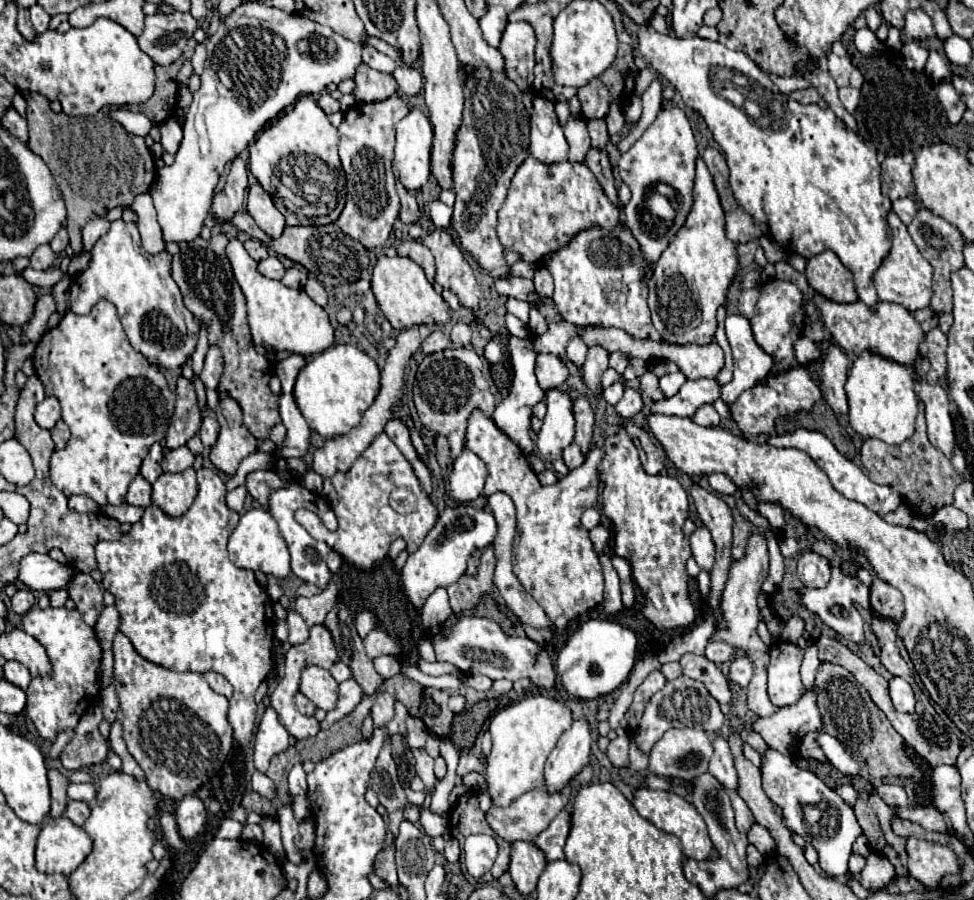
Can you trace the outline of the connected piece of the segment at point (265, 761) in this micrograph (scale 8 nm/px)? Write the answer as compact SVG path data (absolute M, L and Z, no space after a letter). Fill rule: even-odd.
M266 708L254 742L254 766L258 772L266 774L270 760L288 748L288 738L290 734L278 722L276 712L272 708Z

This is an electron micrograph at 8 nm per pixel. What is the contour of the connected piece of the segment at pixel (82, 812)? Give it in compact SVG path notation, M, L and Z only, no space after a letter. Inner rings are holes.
M68 802L64 816L70 818L76 826L84 826L84 822L86 822L88 816L90 816L90 808L88 808L88 804L84 804L84 802Z

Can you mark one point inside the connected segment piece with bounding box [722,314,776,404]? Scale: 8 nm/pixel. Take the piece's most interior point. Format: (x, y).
(751, 364)

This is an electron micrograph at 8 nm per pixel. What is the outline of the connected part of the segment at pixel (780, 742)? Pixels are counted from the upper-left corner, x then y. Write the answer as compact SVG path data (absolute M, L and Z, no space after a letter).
M812 686L796 704L780 708L772 718L756 718L752 722L752 728L764 738L770 748L792 754L794 738L798 734L806 734L822 726L822 714L816 698L818 692Z

